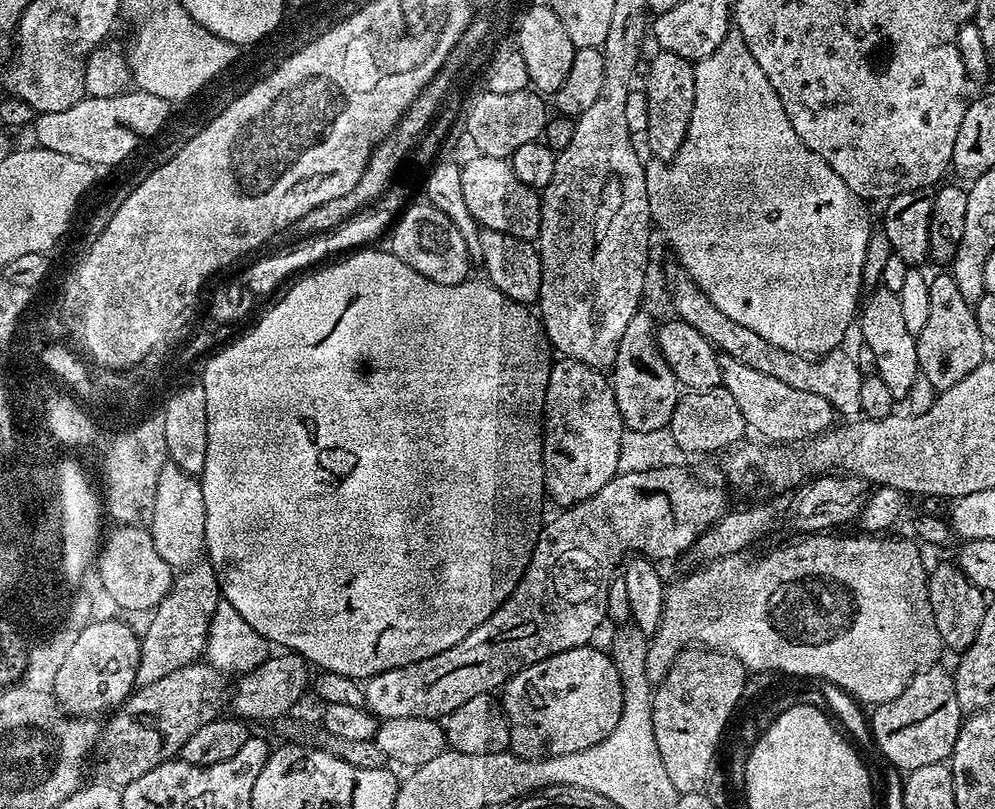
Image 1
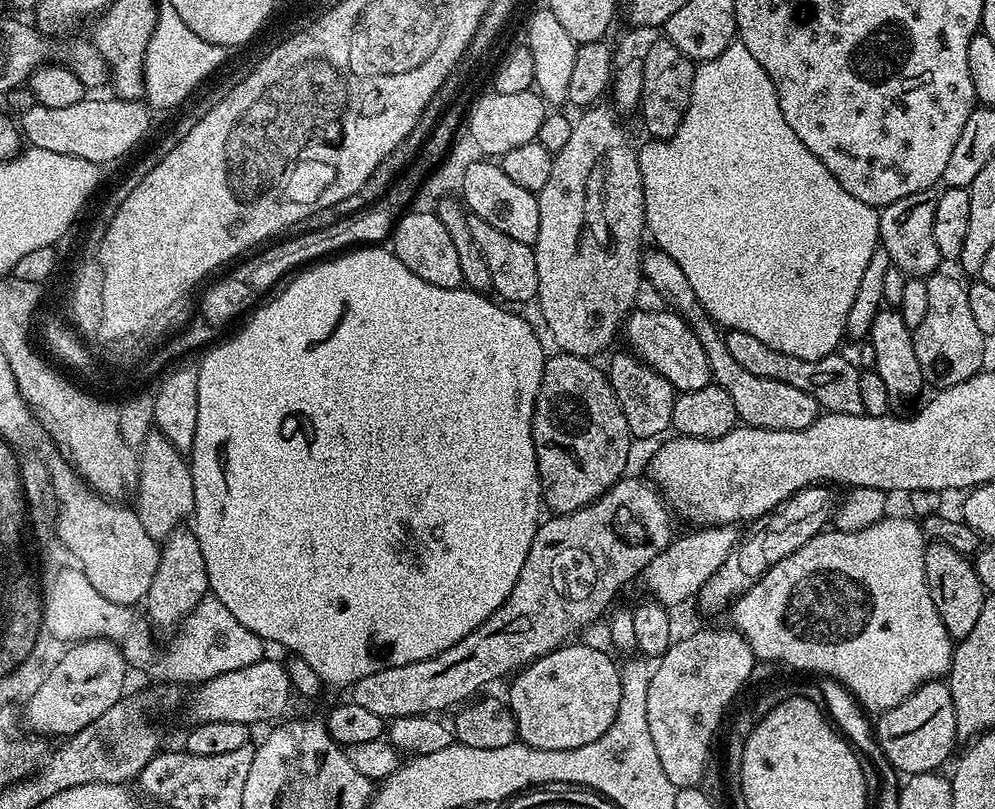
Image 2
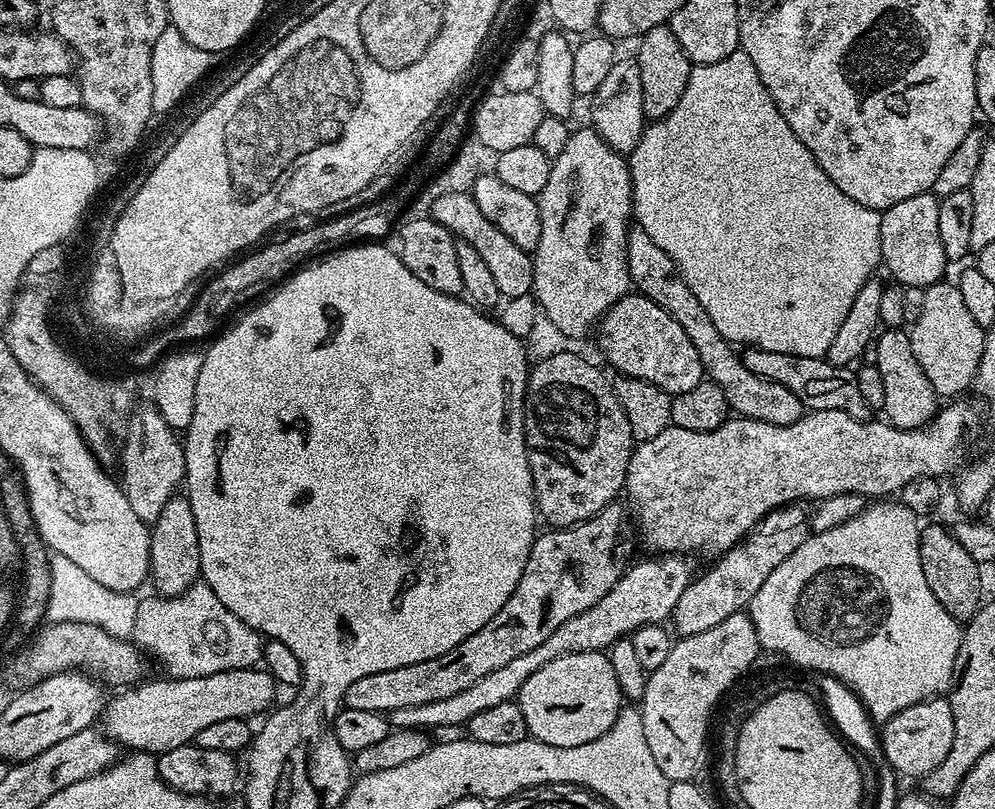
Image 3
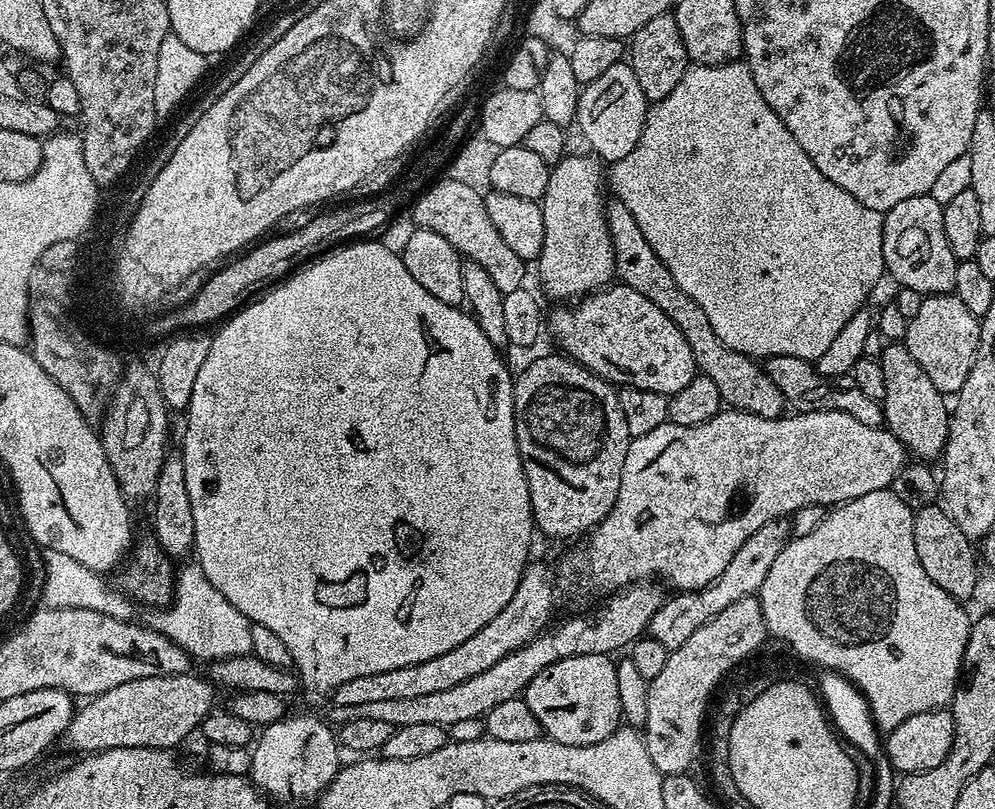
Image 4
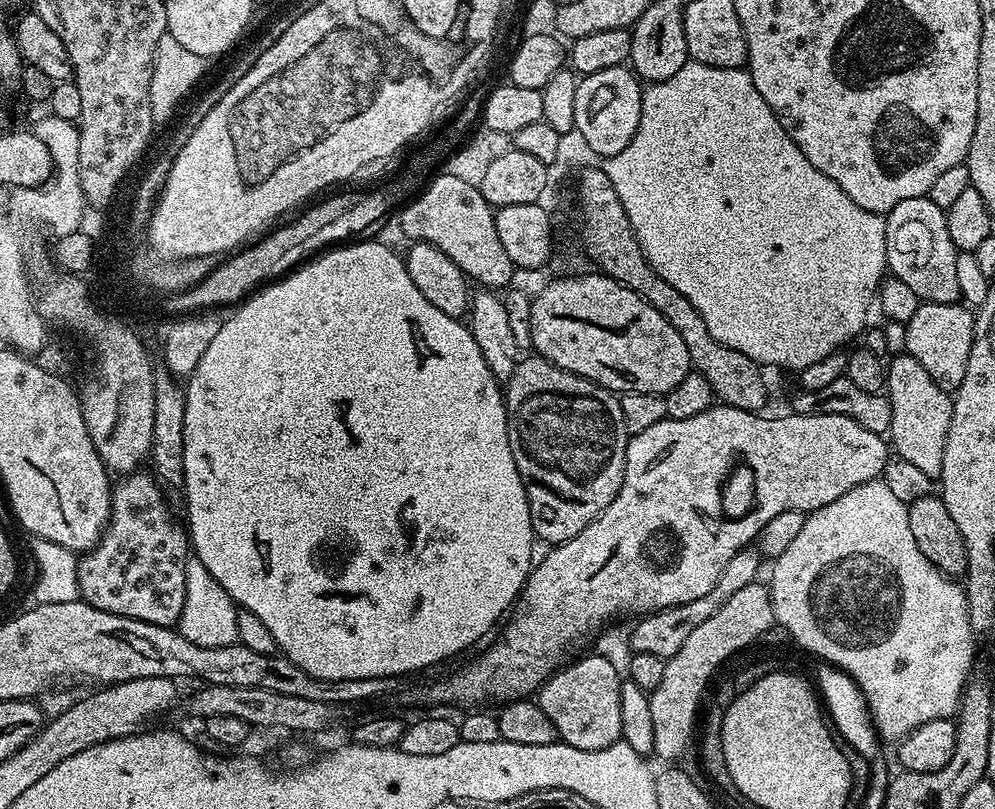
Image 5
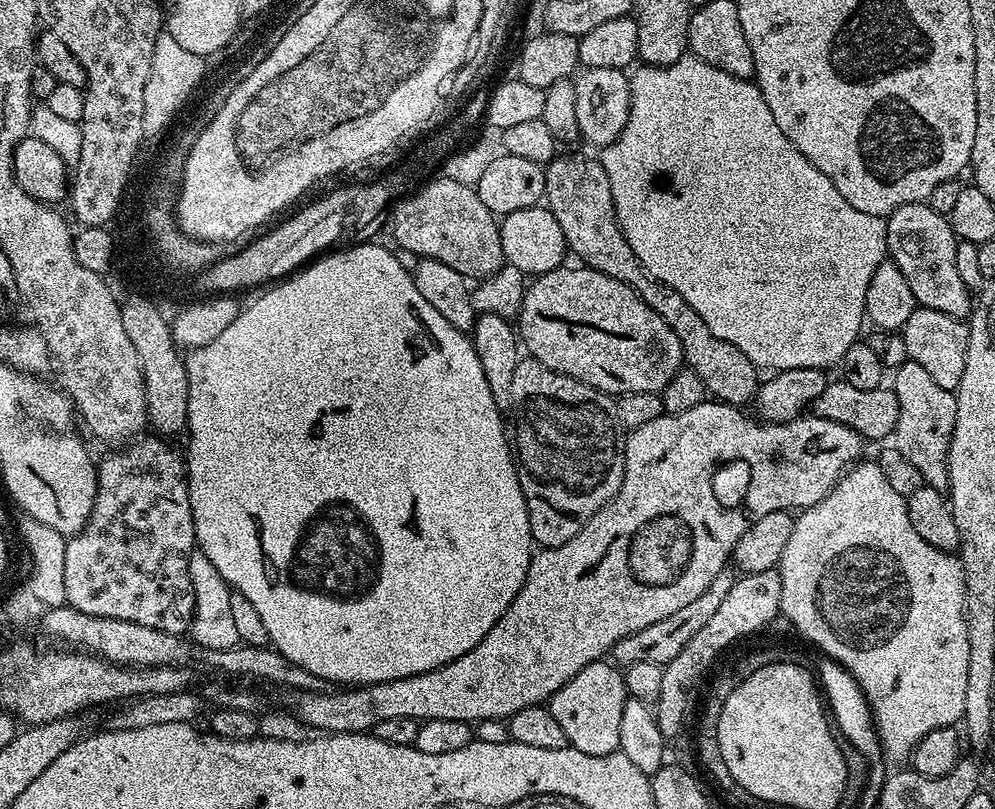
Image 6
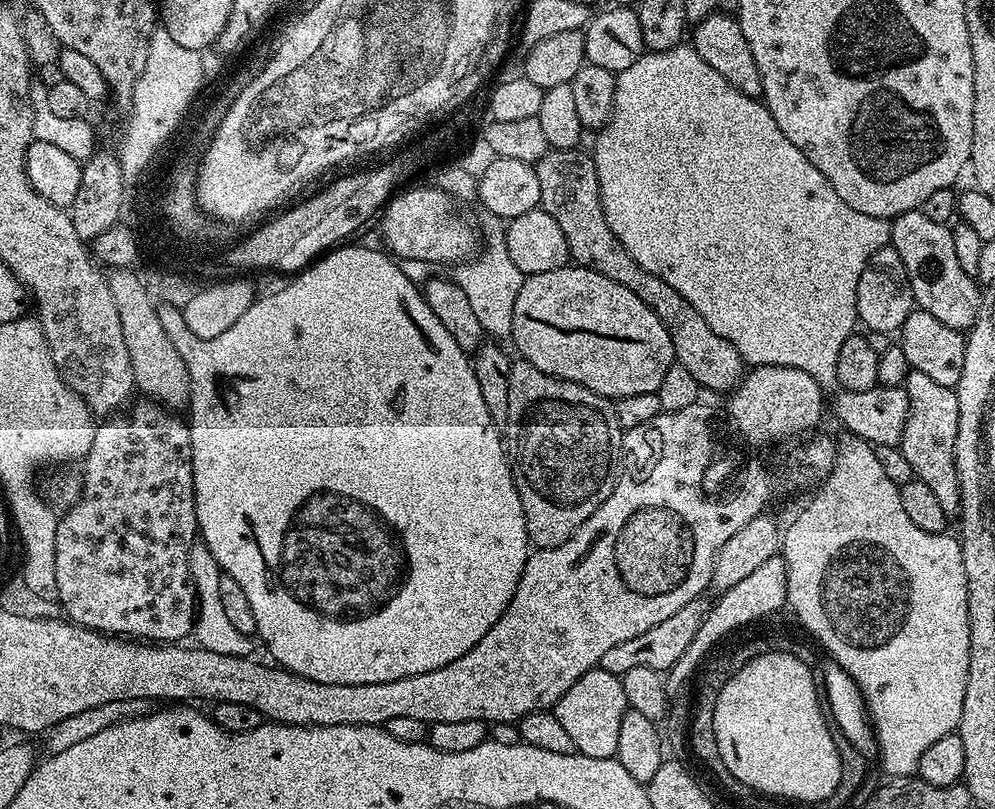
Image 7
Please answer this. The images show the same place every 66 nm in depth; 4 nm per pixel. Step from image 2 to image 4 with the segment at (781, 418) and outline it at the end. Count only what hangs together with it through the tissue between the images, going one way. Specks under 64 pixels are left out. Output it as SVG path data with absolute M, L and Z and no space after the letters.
M612 198L607 201L606 215L610 238L614 246L614 262L619 283L638 290L638 294L642 294L642 298L650 298L650 302L654 302L654 306L658 306L658 310L662 310L662 314L666 314L666 318L670 318L670 322L674 322L674 326L678 326L678 330L682 330L682 338L686 338L686 342L690 346L690 354L694 354L694 362L699 375L710 378L710 382L714 382L714 386L718 386L721 401L729 409L758 414L762 418L777 420L779 416L785 415L786 405L782 390L778 390L778 386L774 386L774 382L770 382L763 367L753 357L744 356L741 352L734 351L722 342L722 338L718 338L718 334L714 334L714 326L710 326L702 306L698 306L698 302L694 302L694 298L690 298L690 294L686 294L686 290L682 290L682 286L678 286L678 282L674 282L670 270L666 270L662 258L658 258L658 254L654 254L654 249L650 247L650 242L646 242L646 237L643 236L642 229L638 227L638 222L634 222L634 214L630 214L630 210L626 210L626 206L621 200Z

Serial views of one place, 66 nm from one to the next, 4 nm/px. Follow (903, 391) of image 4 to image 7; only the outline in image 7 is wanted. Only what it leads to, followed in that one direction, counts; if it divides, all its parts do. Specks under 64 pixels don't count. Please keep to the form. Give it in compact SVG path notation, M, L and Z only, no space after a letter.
M909 371L902 387L910 400L910 414L898 445L900 452L912 467L915 479L926 482L930 491L942 502L952 518L960 511L960 487L954 466L954 438L958 438L958 398L955 388L941 386L926 374Z

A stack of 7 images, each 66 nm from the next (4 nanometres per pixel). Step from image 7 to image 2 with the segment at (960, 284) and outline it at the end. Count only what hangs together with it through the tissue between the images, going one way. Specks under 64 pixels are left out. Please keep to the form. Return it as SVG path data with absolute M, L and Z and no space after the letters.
M929 190L918 194L906 194L906 198L898 198L898 202L887 204L880 212L880 244L890 254L893 265L901 268L905 277L927 278L941 267L938 246L934 243L934 206L937 193Z

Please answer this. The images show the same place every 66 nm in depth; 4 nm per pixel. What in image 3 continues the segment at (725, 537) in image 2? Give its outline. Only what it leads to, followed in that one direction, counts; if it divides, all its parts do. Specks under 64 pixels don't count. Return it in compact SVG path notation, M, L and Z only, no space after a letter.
M677 553L660 554L649 557L632 567L627 567L609 594L600 598L589 610L582 611L574 618L558 626L550 637L529 653L506 662L501 669L478 679L461 693L453 694L441 701L428 702L421 706L406 706L387 713L389 725L393 729L435 730L438 726L465 725L474 714L498 706L501 702L515 699L523 682L539 667L552 662L554 658L567 653L605 651L616 640L625 639L644 625L663 623L671 617L679 595L694 578L692 566L685 555Z

